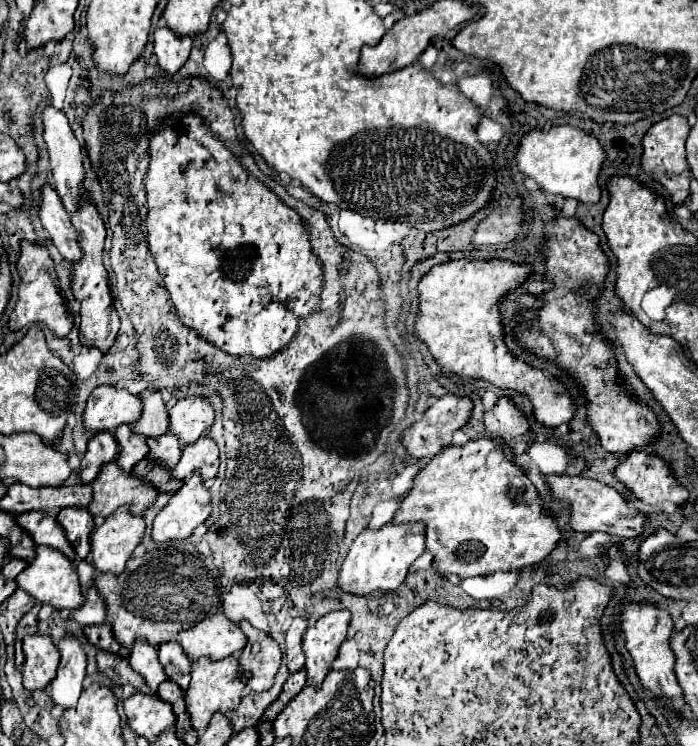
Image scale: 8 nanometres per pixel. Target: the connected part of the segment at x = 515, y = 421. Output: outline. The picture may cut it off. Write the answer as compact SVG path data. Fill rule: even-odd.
M505 396L485 412L485 428L491 436L497 436L511 446L515 454L523 454L535 440L525 414Z

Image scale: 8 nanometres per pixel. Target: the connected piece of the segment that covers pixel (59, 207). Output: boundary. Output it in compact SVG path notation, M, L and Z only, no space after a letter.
M45 186L41 192L41 222L45 226L45 230L49 232L53 244L57 246L57 250L63 254L65 260L69 262L77 262L81 260L83 252L77 244L77 232L71 224L71 216L65 212L61 198L57 196L57 192L51 186Z

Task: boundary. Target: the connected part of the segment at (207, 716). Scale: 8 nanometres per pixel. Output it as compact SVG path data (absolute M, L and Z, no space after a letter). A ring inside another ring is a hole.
M227 656L223 660L211 660L211 658L199 658L193 662L193 672L191 672L191 684L185 690L185 702L187 702L187 712L191 716L193 728L195 730L203 730L207 728L209 720L213 718L213 714L219 712L229 712L235 710L241 702L243 690L247 686L247 678L249 674L245 674L239 666L239 658L237 656Z

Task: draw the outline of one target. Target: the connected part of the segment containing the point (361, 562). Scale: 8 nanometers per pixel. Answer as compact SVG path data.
M385 524L379 530L365 528L353 542L341 572L339 572L339 586L345 592L353 594L369 594L373 590L395 590L403 584L409 566L415 562L417 556L425 552L425 524Z

